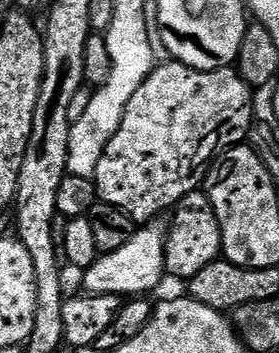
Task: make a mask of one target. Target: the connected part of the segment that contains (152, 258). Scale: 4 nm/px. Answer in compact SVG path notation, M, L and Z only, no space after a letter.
M144 225L137 230L130 241L126 241L126 245L122 245L122 249L110 251L101 254L94 266L87 268L83 272L84 287L83 290L89 295L118 295L121 297L140 297L145 293L152 293L156 286L160 283L160 278L165 278L164 270L164 241L166 235L163 230L159 231L156 225Z

